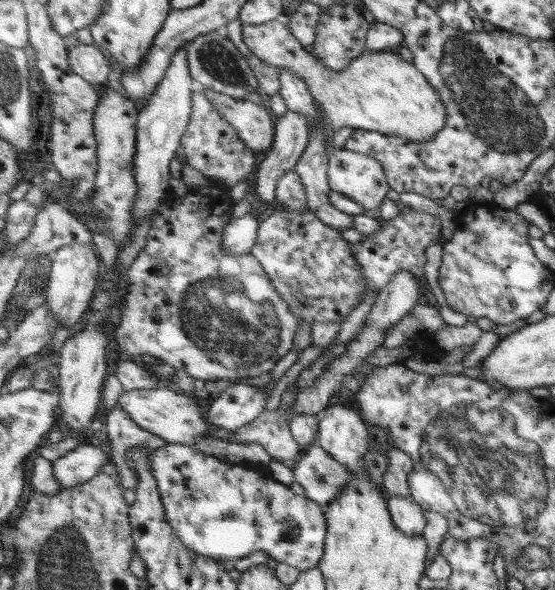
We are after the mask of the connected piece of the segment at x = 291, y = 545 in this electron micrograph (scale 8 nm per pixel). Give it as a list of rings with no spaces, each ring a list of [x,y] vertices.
[[[172,444],[154,449],[151,467],[159,483],[160,494],[168,522],[185,547],[216,560],[246,558],[258,550],[267,553],[278,563],[290,564],[301,571],[318,566],[327,543],[327,516],[323,508],[305,494],[294,494],[290,487],[273,477],[246,470],[238,464],[200,452],[194,445]]]

